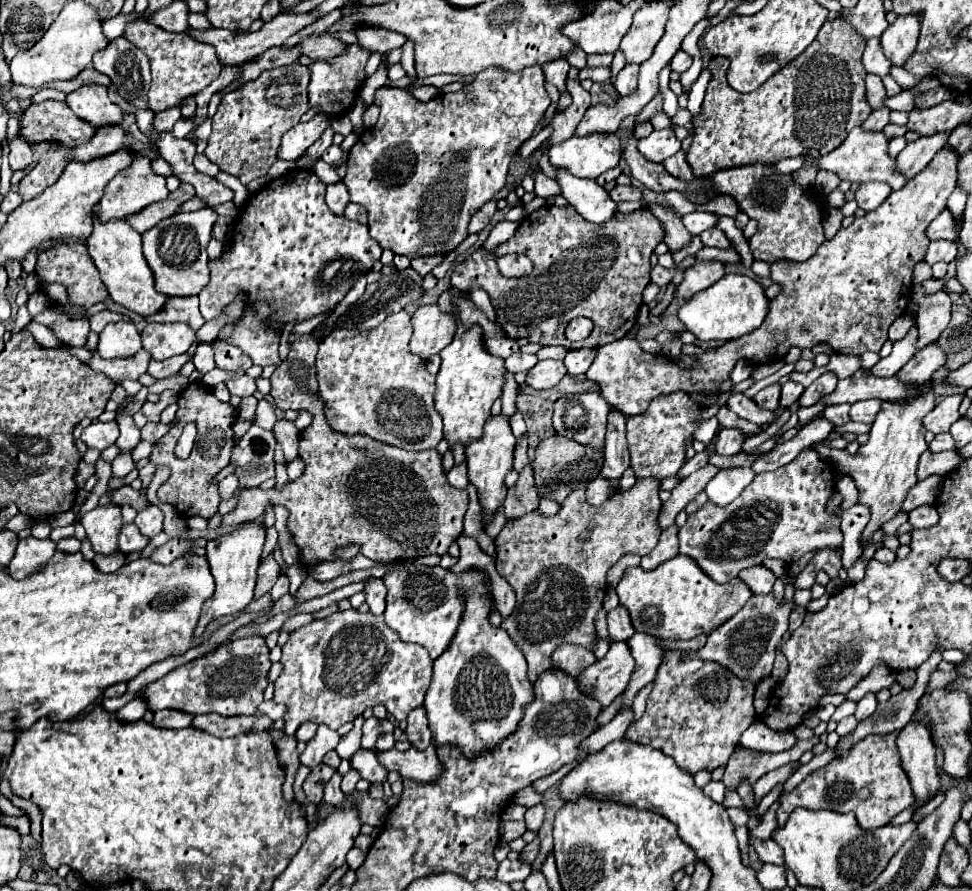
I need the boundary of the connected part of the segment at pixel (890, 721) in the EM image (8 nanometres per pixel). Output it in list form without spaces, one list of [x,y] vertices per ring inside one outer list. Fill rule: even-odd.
[[[935,650],[929,656],[929,660],[923,666],[917,668],[917,682],[915,682],[915,686],[909,688],[909,690],[903,690],[897,696],[891,696],[883,704],[877,704],[877,710],[869,718],[859,722],[857,728],[851,734],[841,736],[835,756],[847,752],[849,748],[853,748],[853,744],[857,744],[859,740],[863,740],[869,734],[889,734],[889,732],[895,732],[895,730],[903,728],[903,724],[907,724],[913,718],[917,702],[923,696],[923,690],[927,686],[929,674],[937,668],[937,664],[941,660],[943,660],[943,650]]]

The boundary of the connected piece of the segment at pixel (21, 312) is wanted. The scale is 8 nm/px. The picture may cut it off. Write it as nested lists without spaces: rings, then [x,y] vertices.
[[[26,304],[19,307],[14,327],[12,328],[11,334],[16,334],[25,328],[25,326],[32,321],[32,318],[28,312]]]

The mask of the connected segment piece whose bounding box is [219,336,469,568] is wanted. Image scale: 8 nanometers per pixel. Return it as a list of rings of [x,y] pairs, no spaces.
[[[291,336],[291,352],[289,356],[281,362],[281,366],[275,368],[273,376],[271,376],[271,384],[273,384],[273,390],[271,390],[271,396],[275,400],[275,406],[281,408],[281,410],[287,410],[287,408],[305,408],[311,416],[313,416],[313,422],[303,428],[299,432],[299,458],[305,462],[305,472],[303,476],[299,476],[297,480],[293,482],[287,482],[287,486],[279,492],[279,490],[261,490],[261,488],[247,488],[239,494],[237,498],[237,506],[223,516],[221,520],[221,526],[219,528],[227,528],[227,526],[237,526],[245,520],[253,520],[257,516],[263,514],[263,508],[271,502],[271,504],[281,504],[289,510],[289,530],[293,534],[293,542],[299,546],[299,560],[301,564],[307,564],[305,568],[309,568],[311,564],[319,564],[319,562],[325,562],[325,560],[333,560],[333,550],[339,548],[339,546],[345,546],[349,542],[355,542],[361,546],[361,554],[371,558],[371,560],[379,560],[379,562],[391,562],[391,560],[399,560],[399,558],[419,558],[419,556],[427,556],[427,554],[447,554],[447,548],[451,546],[451,542],[455,542],[459,538],[459,534],[463,532],[463,516],[467,512],[467,506],[469,506],[469,496],[467,496],[467,490],[457,490],[453,488],[449,482],[447,482],[447,474],[445,474],[445,468],[441,464],[441,454],[437,450],[423,450],[423,452],[407,452],[403,448],[397,448],[397,446],[391,446],[391,444],[383,444],[379,440],[373,440],[371,436],[365,436],[365,434],[343,434],[343,432],[335,432],[325,416],[325,402],[319,398],[319,384],[317,384],[317,376],[315,376],[315,356],[317,356],[317,340],[311,338],[311,336],[303,336],[303,338],[293,338]]]

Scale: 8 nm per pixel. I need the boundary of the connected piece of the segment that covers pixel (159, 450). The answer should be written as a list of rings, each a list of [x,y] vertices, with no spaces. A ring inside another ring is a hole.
[[[191,382],[181,394],[179,394],[179,410],[177,410],[177,424],[153,446],[153,452],[149,456],[149,462],[157,468],[167,466],[171,470],[171,476],[167,482],[163,482],[157,490],[157,496],[161,502],[171,504],[183,518],[189,516],[203,516],[211,518],[217,512],[217,506],[221,502],[219,492],[209,492],[207,482],[229,464],[231,448],[235,446],[233,440],[233,422],[235,422],[235,408],[231,404],[219,402],[215,394],[201,382]],[[195,422],[197,424],[197,438],[195,446],[191,450],[191,456],[187,460],[179,460],[175,456],[175,444],[181,436],[181,430],[185,424]]]

